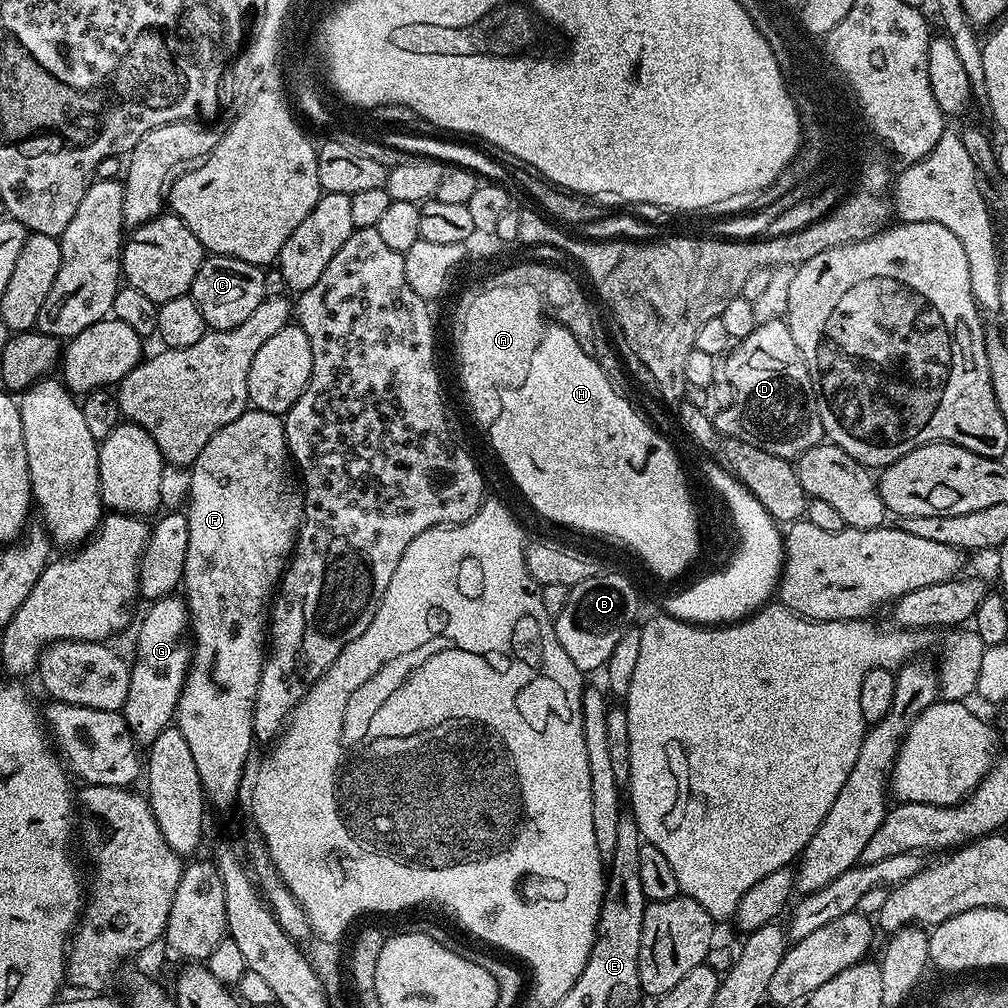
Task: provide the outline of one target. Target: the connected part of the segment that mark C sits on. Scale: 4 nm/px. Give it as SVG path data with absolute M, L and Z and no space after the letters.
M209 255L194 274L191 297L202 310L202 318L209 329L221 332L230 330L234 326L242 326L255 308L264 300L263 280L265 269L263 267L242 262L238 258L229 256Z

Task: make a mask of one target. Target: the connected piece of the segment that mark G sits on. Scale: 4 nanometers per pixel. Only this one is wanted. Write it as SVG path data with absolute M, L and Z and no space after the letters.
M183 595L163 596L160 600L151 601L147 605L148 613L140 624L140 633L136 636L136 661L131 661L130 694L126 694L126 702L122 709L124 721L130 726L132 736L141 746L152 744L162 730L173 723L176 707L184 689L184 679L188 677L188 667L192 664L192 641L190 639L190 621L188 618L188 601Z

